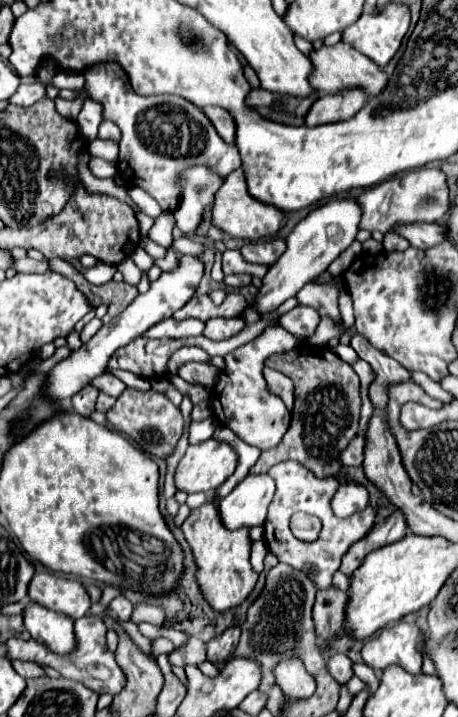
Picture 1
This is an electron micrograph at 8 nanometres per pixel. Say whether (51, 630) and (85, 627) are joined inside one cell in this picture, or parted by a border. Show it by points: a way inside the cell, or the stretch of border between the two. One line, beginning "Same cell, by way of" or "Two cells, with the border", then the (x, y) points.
Two cells, with the border (30, 639), (44, 644), (51, 652), (68, 654), (75, 649), (77, 643), (74, 635), (74, 621)

